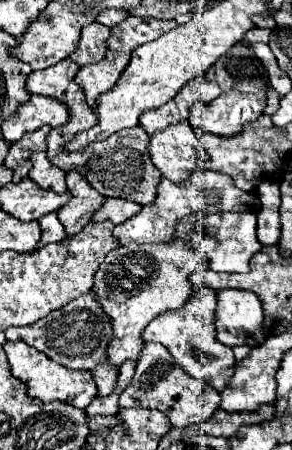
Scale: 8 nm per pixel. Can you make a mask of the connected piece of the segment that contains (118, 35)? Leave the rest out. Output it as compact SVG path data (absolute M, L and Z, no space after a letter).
M129 16L125 18L123 22L119 22L117 26L111 28L111 36L107 38L107 54L105 54L105 60L101 62L95 62L95 64L87 64L87 66L81 66L77 76L75 76L75 82L83 88L85 92L85 98L87 98L87 104L91 108L95 108L95 98L101 94L101 92L107 92L107 88L111 88L115 84L115 80L121 76L121 72L125 70L129 58L131 58L131 52L145 44L145 42L153 42L155 38L159 38L161 34L173 30L177 26L175 20L153 20L153 18L135 18L135 16Z

